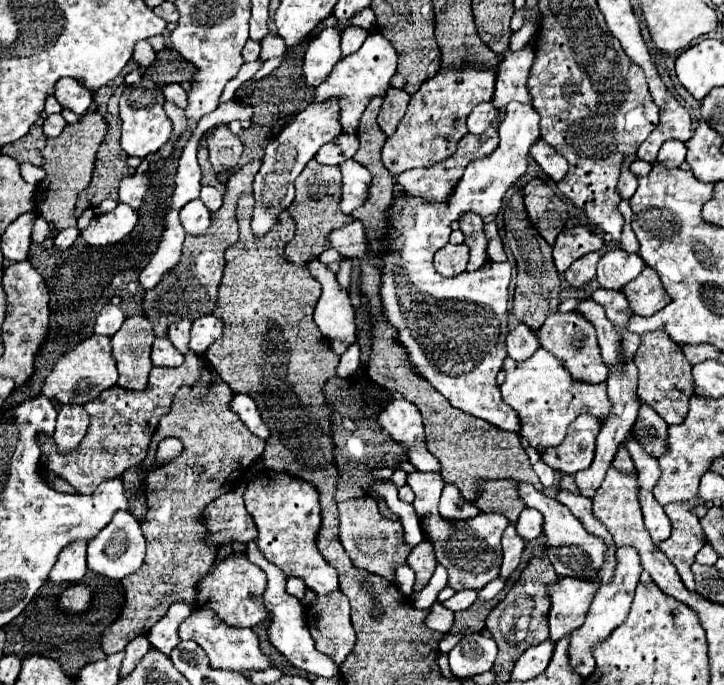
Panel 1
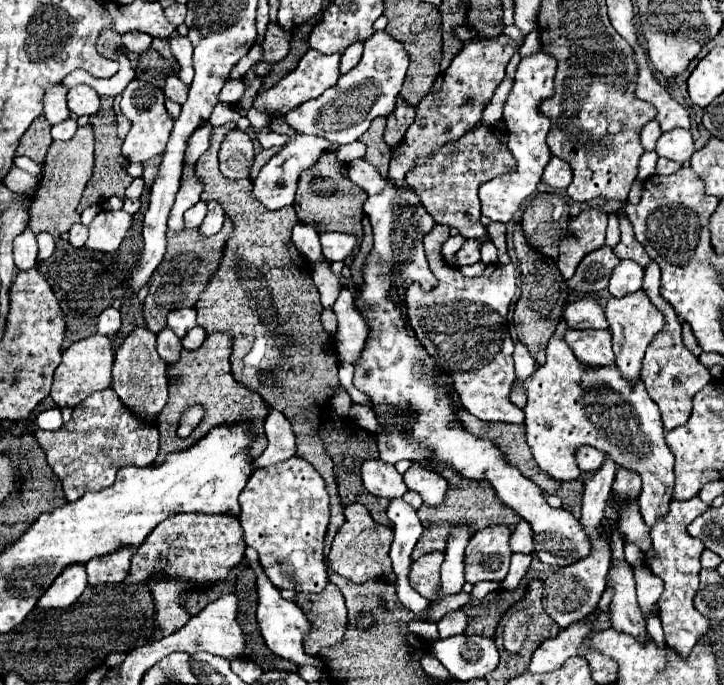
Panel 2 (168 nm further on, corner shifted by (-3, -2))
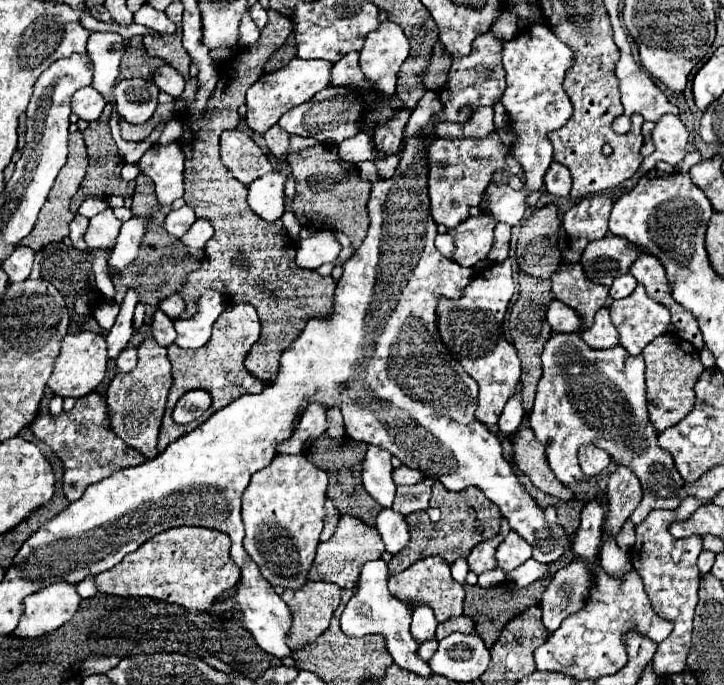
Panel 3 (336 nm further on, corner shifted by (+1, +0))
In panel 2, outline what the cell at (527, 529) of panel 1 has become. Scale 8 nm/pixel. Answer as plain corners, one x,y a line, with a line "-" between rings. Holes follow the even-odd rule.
524,520
516,526
514,534
510,536
510,550
518,552
518,554
532,554
532,530
530,524
526,524

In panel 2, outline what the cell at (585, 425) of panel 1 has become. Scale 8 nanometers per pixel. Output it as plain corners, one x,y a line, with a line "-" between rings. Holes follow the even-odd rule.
582,446
576,450
576,462
582,472
596,472
606,460
606,454
592,448
592,446

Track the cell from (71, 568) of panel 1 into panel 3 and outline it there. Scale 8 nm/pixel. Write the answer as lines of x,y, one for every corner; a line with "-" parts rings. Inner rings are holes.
56,582
54,586
46,586
46,590
38,590
38,594
26,598
24,614
14,636
36,638
48,634
68,622
78,610
78,604
80,596
76,584

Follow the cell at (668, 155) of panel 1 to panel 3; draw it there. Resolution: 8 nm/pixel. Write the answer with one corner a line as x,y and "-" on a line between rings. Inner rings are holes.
666,114
658,120
656,128
652,130
654,140
654,152
643,159
640,166
642,172
656,168
660,160
676,166
688,150
688,128
678,116

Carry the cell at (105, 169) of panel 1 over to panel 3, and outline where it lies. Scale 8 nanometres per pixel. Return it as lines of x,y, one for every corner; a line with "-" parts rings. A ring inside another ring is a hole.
108,104
106,110
102,112
100,120
96,122
90,122
88,128
82,132
84,134
84,142
88,146
88,160
90,160
90,166
88,166
88,174
86,178
82,180
78,192
74,194
72,198
72,210
76,212
76,208
86,200
86,198
98,198
98,200
106,200
114,194
118,196
132,196
134,194
134,182
126,182
122,176
120,176
120,170
124,166
124,160
118,156
118,148
112,140
112,134
110,134
110,126
108,126
108,118
110,118
110,112
112,112
112,106

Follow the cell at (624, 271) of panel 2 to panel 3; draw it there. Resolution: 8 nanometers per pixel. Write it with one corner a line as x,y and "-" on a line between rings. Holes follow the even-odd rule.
630,272
624,274
624,276
618,276
618,278
614,278
614,282
610,286
610,296
612,298
626,298
628,294
632,294
636,284
638,282
636,282
636,278

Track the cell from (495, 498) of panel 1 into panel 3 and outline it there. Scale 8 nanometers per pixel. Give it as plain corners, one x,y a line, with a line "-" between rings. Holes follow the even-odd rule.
434,482
430,506
440,508
442,518
438,522
430,522
426,510
420,510
420,512
414,512
408,516
410,534
412,534
410,544
406,546
406,550
402,550
400,554
396,554
390,560
390,564
388,564
390,574
398,574
398,572
406,570
408,566
412,566
414,562
428,558
428,556
440,556
444,562
452,564
456,558
466,558
478,542
496,536
500,530
502,514
498,510
498,506
492,504
482,494
482,490
478,490
478,488
466,488
462,492
450,492
440,482
-
478,528
482,528
482,530
478,530

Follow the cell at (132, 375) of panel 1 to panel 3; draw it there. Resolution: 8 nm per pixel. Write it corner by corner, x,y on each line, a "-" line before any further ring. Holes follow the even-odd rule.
146,338
138,346
138,364
132,372
122,374
116,372
112,378
106,400
108,400
108,410
110,410
110,424
112,430
132,448
140,450
146,454
146,458
154,458
156,452
156,438
158,438
158,428
162,422
168,390
172,386
172,376
170,376
170,362
166,358
166,348
156,346
154,338

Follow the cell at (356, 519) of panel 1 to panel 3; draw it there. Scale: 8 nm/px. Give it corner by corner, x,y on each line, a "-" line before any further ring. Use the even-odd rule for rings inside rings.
344,514
338,522
336,532
328,542
322,542
316,552
314,566
310,568
310,580
332,582
340,588
354,588
360,578
360,570
368,560
378,560
384,554
384,542
374,526
368,526
356,516

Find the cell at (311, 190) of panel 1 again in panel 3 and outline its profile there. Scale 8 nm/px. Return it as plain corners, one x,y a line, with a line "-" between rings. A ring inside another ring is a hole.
318,144
288,154
288,166
296,182
296,196
292,200
294,216
304,228
330,228
346,234
356,250
366,238
368,232
368,210
366,202
370,196
370,184
362,182
358,168
350,162
344,162
336,146

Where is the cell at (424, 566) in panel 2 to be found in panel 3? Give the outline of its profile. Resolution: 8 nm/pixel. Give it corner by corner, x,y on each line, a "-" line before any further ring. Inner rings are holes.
428,556
424,560
414,562
410,568
406,568
404,572
392,576
388,580
388,588
390,592
402,600
416,600
416,602
424,602
428,606
432,606
434,616
438,622
448,620
452,616
460,616
462,614
462,600
464,600
464,588
462,584
454,582
454,578
450,576
450,566
446,566
446,562
440,556

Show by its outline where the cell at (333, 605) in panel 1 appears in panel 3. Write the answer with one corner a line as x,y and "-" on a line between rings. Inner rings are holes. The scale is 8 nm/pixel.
306,582
302,590
284,590
282,600
294,616
286,642
292,650
302,650
302,646
314,642
328,628
340,604
340,592
330,582

